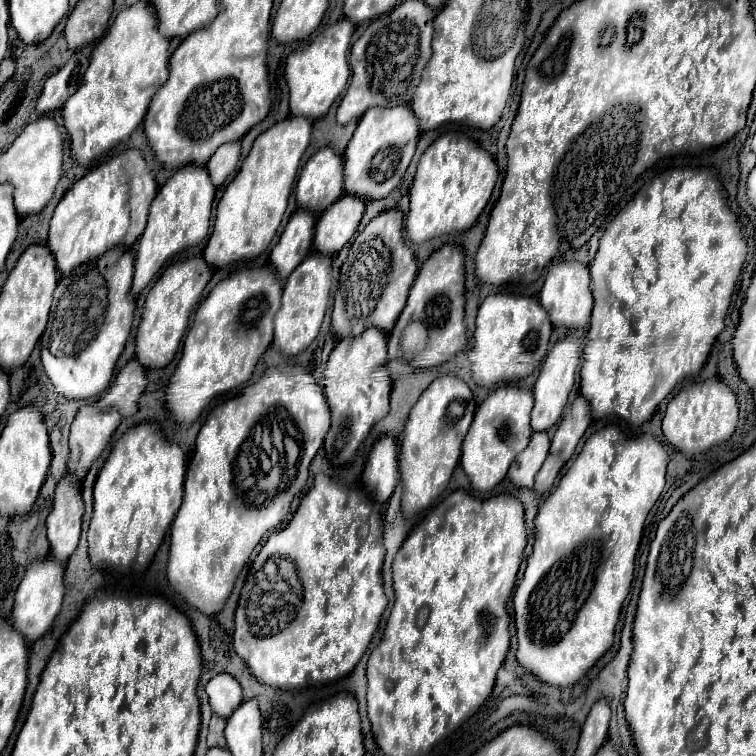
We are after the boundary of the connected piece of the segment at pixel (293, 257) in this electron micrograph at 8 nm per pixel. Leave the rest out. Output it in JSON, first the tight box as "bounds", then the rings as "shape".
{"bounds":[271,210,315,280],"shape":[[[297,210],[289,218],[277,246],[271,252],[271,264],[275,266],[277,276],[281,276],[281,280],[285,280],[309,254],[313,244],[313,228],[315,228],[313,212]]]}

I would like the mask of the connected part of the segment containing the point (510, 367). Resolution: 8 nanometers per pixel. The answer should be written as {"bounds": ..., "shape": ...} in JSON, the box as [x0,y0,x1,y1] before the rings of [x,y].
{"bounds":[467,293,551,386],"shape":[[[505,293],[487,296],[477,312],[475,346],[467,352],[473,380],[479,386],[493,386],[529,376],[547,354],[551,328],[545,308],[535,298]]]}

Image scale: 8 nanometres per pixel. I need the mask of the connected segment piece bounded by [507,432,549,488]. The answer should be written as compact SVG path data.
M535 432L529 446L513 460L507 478L523 488L533 488L533 478L549 454L549 438L545 432Z

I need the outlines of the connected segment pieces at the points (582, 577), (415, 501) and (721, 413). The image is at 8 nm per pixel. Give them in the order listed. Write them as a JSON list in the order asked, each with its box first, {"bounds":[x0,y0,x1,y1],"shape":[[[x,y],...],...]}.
[{"bounds":[513,426,667,686],"shape":[[[609,426],[603,428],[595,434],[591,434],[581,450],[581,454],[575,458],[575,462],[571,464],[571,468],[565,472],[565,476],[559,480],[557,488],[553,492],[549,492],[549,496],[543,500],[543,504],[537,510],[535,516],[535,544],[533,544],[533,552],[527,560],[527,568],[523,574],[521,584],[517,586],[517,592],[513,596],[513,608],[515,608],[515,628],[517,628],[517,660],[521,666],[525,666],[529,672],[533,672],[539,680],[553,684],[553,686],[573,686],[579,678],[583,678],[591,666],[611,648],[613,638],[615,638],[615,626],[619,622],[619,612],[623,606],[623,600],[629,594],[629,586],[633,580],[633,564],[635,564],[635,554],[641,542],[641,534],[643,534],[643,526],[645,526],[645,518],[649,514],[649,510],[653,508],[653,504],[657,502],[657,498],[661,496],[663,488],[665,488],[665,470],[667,470],[667,452],[665,448],[651,436],[651,434],[643,434],[637,438],[625,438],[621,434],[619,428]]]},{"bounds":[399,374,475,516],"shape":[[[453,374],[435,378],[409,412],[399,452],[399,472],[403,484],[401,508],[405,516],[413,516],[415,512],[429,508],[429,504],[445,490],[453,468],[459,462],[461,442],[469,430],[473,412],[475,400],[469,386]]]},{"bounds":[663,378,737,456],"shape":[[[719,378],[695,382],[691,386],[681,388],[669,402],[663,418],[663,434],[673,448],[677,448],[683,454],[695,456],[733,436],[737,426],[737,412],[737,396],[725,382],[721,382]]]}]

